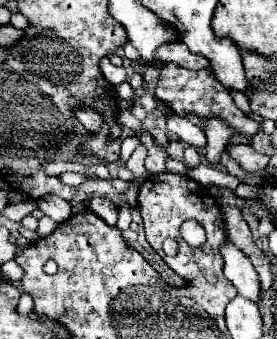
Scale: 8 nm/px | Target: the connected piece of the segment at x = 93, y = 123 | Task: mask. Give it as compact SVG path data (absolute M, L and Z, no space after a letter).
M90 108L77 109L75 111L75 116L89 132L97 132L97 130L101 128L101 124L103 124L101 115Z

